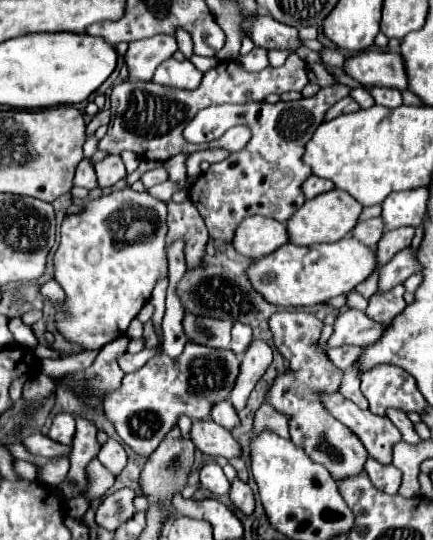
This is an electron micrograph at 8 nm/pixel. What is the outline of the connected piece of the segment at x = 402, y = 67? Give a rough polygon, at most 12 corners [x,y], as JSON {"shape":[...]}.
{"shape":[[366,50],[344,70],[360,84],[408,90],[402,54]]}

